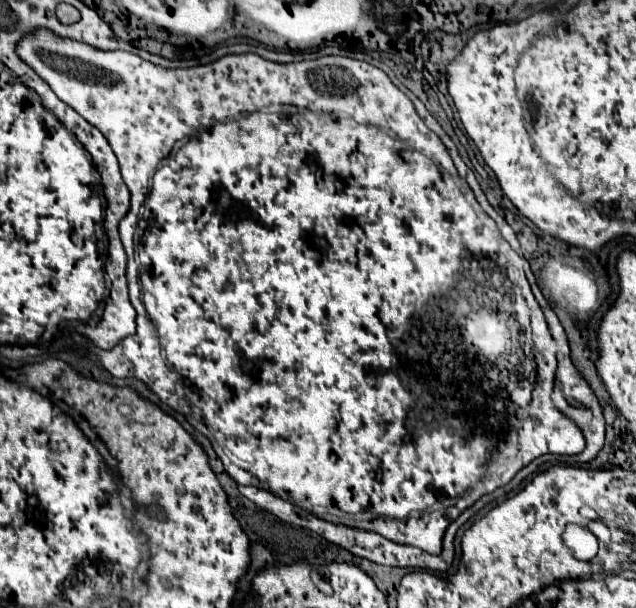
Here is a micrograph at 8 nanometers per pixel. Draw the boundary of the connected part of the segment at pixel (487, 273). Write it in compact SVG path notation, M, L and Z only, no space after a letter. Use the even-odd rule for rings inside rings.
M37 30L35 34L25 36L17 46L17 54L45 82L49 82L51 90L65 104L69 104L89 124L93 124L105 134L121 166L123 180L131 190L131 210L119 223L119 235L127 255L126 276L130 302L137 312L136 333L135 336L119 342L113 350L95 348L93 352L99 356L105 370L109 370L115 378L135 376L137 380L145 382L163 404L181 412L195 430L199 430L211 440L227 474L237 484L269 490L271 494L291 502L297 508L313 512L323 520L371 530L383 534L387 540L393 540L397 544L407 544L421 548L429 554L439 554L447 526L457 520L457 516L465 508L475 504L481 496L491 494L499 486L507 484L523 466L543 454L573 456L583 452L585 440L581 430L571 420L567 420L551 400L557 368L557 346L549 334L545 316L531 294L531 287L523 270L523 258L501 238L495 222L481 208L465 179L459 176L441 139L435 138L435 134L431 134L431 130L423 126L423 120L415 112L411 100L389 80L383 70L367 62L343 56L325 56L311 62L295 64L275 64L263 60L257 54L231 54L207 66L165 70L141 60L135 54L121 50L95 50L91 46L85 46L83 42L59 38L49 30ZM157 172L161 174L159 192L153 192L153 180ZM134 242L137 242L139 264L135 261ZM525 320L531 320L529 326L533 346L521 346L523 328L517 326L525 326ZM481 326L491 326L491 332L487 334L487 338L491 338L491 346L475 346L487 342L483 340ZM207 376L209 392L205 390L203 396L209 396L209 400L201 398L199 402L193 402L193 384L207 384Z

